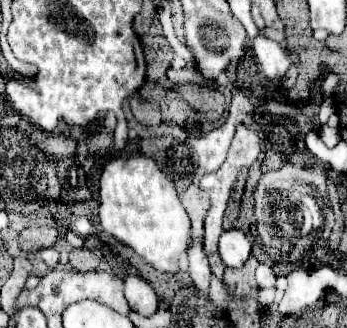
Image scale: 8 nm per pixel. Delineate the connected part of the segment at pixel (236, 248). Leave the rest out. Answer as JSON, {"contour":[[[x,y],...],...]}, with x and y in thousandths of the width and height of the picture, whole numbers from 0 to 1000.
{"contour":[[[660,698],[637,710],[631,729],[631,784],[648,814],[700,814],[723,777],[723,735],[695,698]]]}

